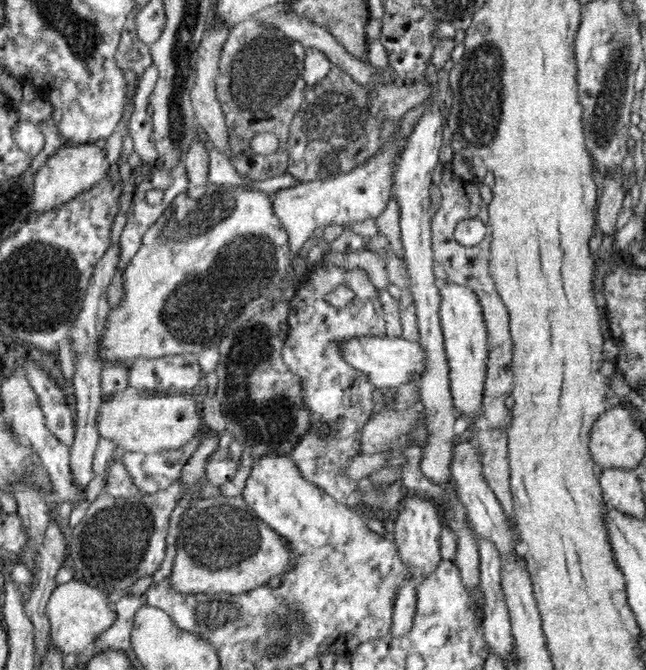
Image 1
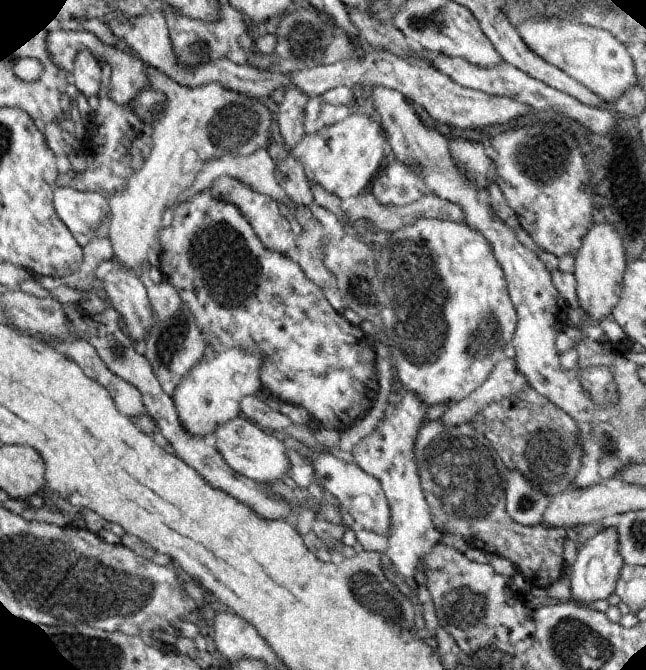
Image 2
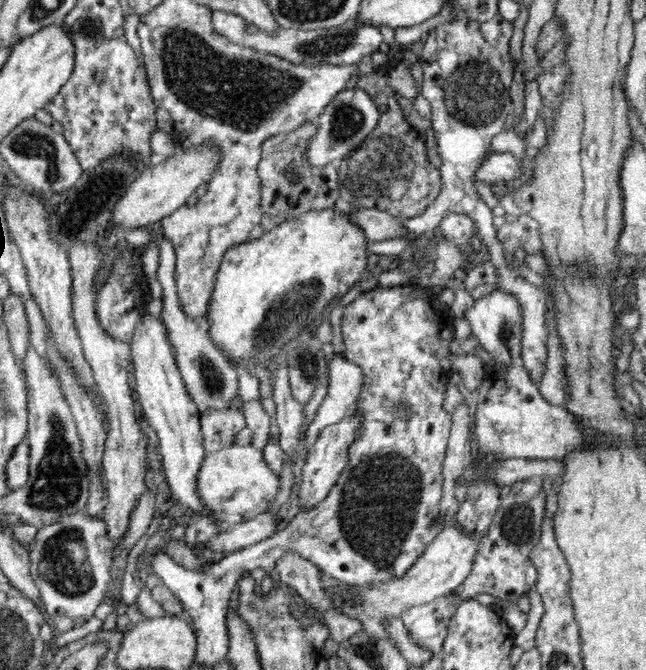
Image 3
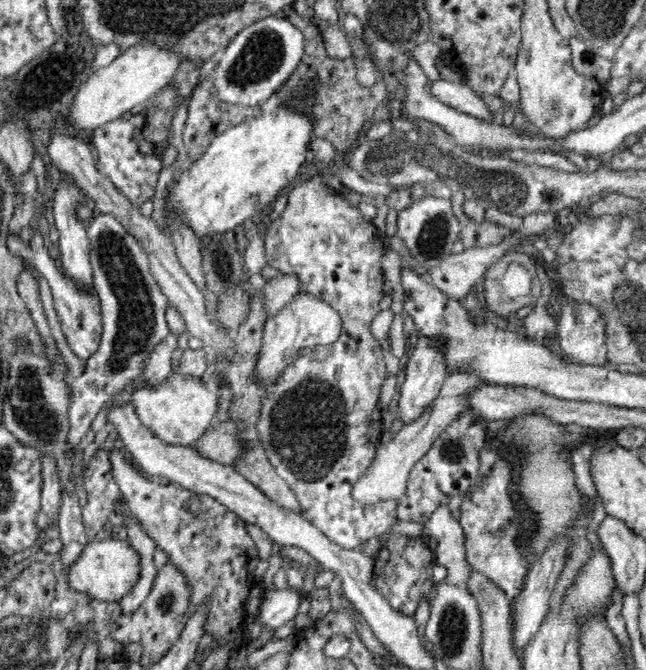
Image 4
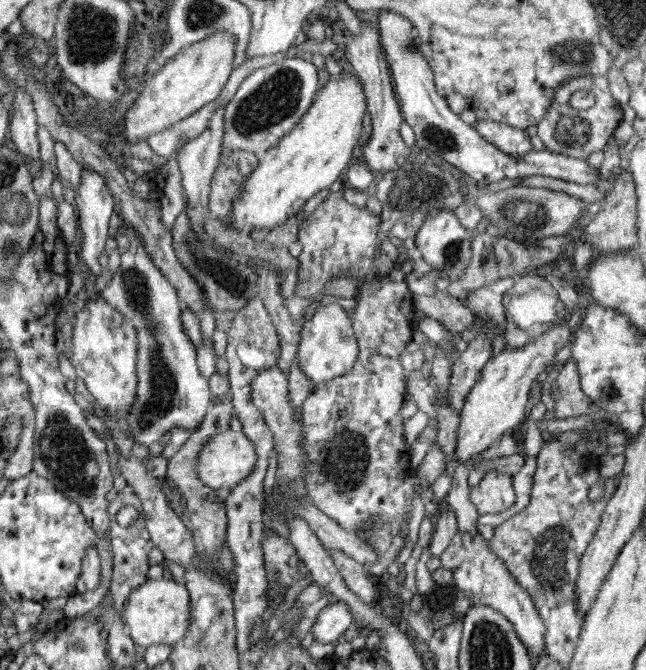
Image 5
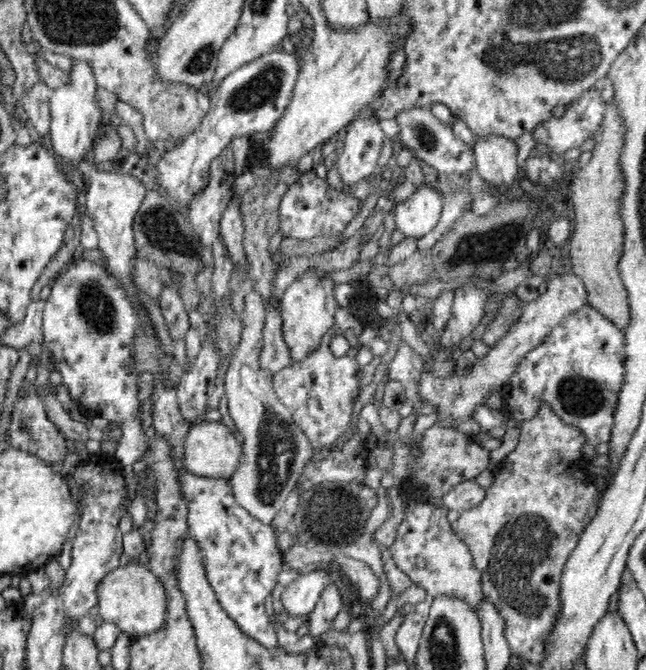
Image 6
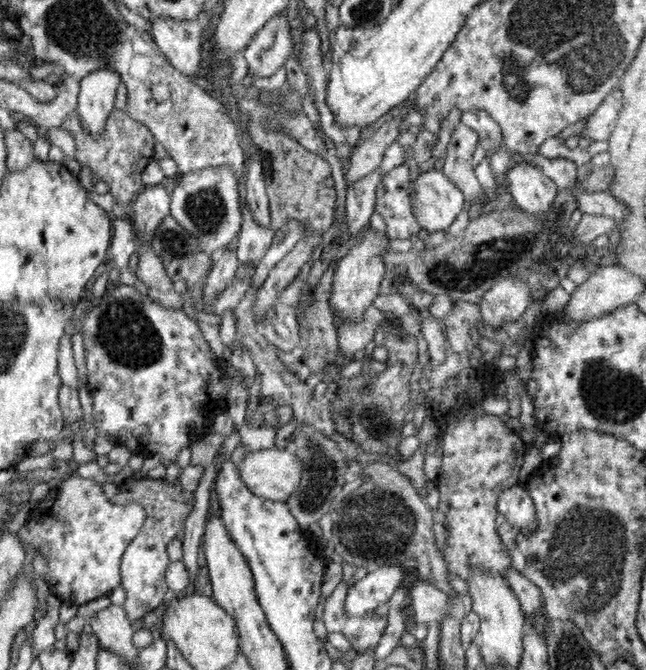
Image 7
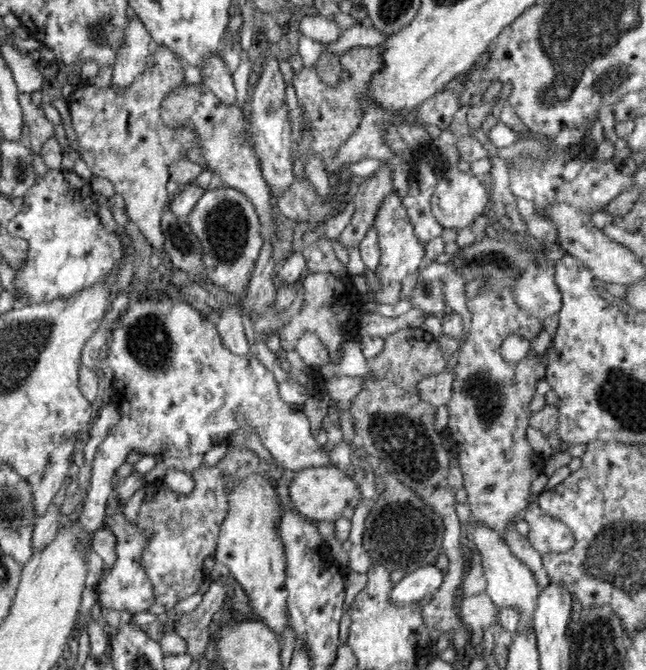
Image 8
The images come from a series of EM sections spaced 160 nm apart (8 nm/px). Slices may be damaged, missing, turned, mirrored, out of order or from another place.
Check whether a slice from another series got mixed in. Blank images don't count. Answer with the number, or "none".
none

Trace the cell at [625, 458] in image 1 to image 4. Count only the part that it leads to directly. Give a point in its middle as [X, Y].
[630, 491]

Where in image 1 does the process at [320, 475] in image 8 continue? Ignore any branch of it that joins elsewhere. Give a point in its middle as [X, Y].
[146, 425]

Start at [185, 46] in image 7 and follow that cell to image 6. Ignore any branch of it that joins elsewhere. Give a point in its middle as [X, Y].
[154, 4]

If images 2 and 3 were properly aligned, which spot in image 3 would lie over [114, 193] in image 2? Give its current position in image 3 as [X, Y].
[397, 627]

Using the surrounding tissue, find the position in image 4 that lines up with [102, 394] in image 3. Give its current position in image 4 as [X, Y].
[30, 319]

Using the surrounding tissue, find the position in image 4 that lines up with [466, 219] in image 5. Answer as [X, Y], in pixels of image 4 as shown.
[443, 189]

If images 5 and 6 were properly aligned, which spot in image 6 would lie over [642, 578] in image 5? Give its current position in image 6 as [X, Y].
[603, 584]

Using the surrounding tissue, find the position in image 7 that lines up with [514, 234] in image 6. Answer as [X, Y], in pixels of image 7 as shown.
[545, 237]

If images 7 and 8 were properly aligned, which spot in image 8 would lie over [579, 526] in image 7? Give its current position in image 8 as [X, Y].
[607, 535]

